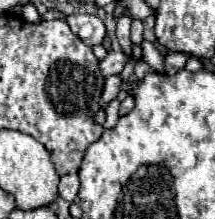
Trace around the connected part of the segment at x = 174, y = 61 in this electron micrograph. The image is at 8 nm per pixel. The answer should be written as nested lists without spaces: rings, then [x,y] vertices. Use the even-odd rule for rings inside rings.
[[[176,51],[168,53],[168,55],[166,55],[166,73],[168,73],[168,75],[176,75],[178,71],[184,69],[186,61],[188,61],[188,57],[186,57],[184,53],[176,53]]]

